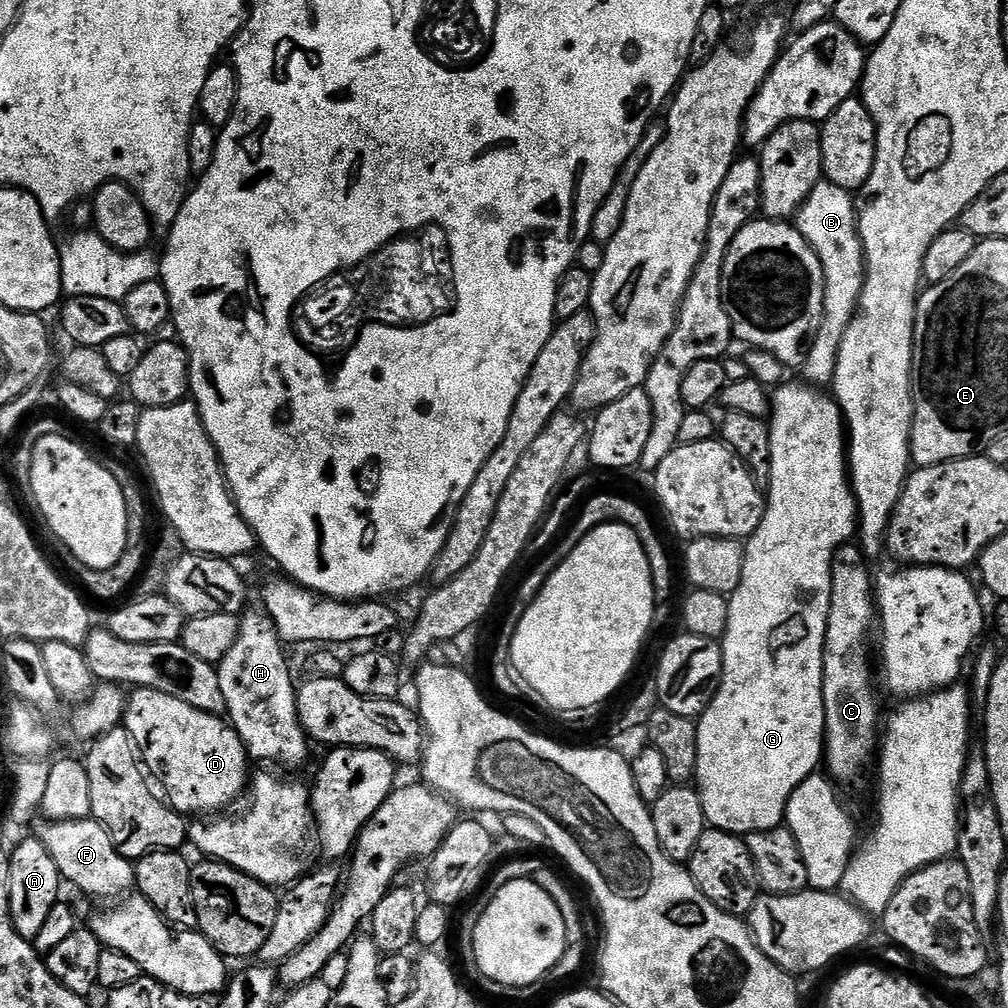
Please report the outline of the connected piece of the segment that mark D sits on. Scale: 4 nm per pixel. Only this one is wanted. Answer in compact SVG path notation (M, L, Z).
M138 688L127 697L122 724L132 735L143 767L160 779L167 803L185 817L192 818L195 812L200 818L207 817L207 812L223 813L223 808L245 795L250 784L248 751L227 719L206 714L165 692Z

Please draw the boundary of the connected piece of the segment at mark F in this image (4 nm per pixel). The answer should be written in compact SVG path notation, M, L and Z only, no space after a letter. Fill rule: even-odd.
M41 819L41 824L34 832L35 839L50 850L54 866L58 866L61 877L68 880L80 892L93 896L96 900L116 902L125 894L133 891L136 883L136 870L133 861L122 858L110 842L110 834L97 820L50 820Z

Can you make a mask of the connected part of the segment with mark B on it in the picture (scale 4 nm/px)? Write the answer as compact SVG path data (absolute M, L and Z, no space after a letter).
M827 182L816 184L796 213L794 227L806 238L806 242L810 242L824 271L824 321L807 349L802 365L803 379L812 386L828 386L834 378L842 338L856 307L860 305L860 295L864 289L864 247L860 241L857 201L853 193L842 190L842 186Z

